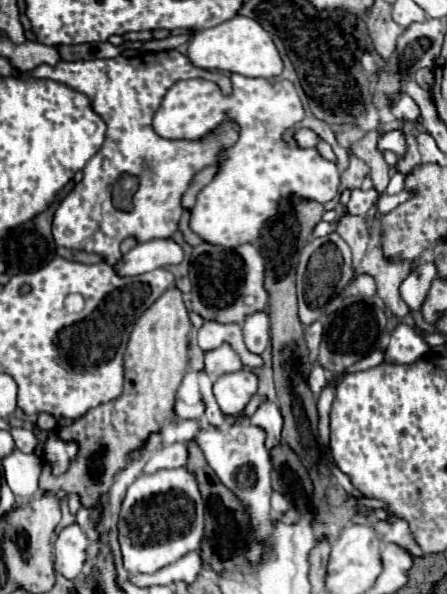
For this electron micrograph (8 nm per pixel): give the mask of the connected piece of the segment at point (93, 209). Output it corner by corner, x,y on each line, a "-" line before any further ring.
172,49
169,51
138,53
130,57
114,57
112,59
91,59
78,61
58,61
54,71
48,71
48,65
40,65
28,73
16,73
20,79
52,79
56,83
62,83
78,93
88,95
92,109
96,115
104,117
106,123
106,141
100,147
100,151
86,163
84,177
80,183
74,185
74,189
60,201
54,219
52,219
52,237
56,245
68,247
68,249
82,249
88,253
98,253
106,259
108,265
116,265
122,259
120,253
120,241
128,235
138,237
138,241
150,241
150,239
166,239
172,237
178,229
180,217
182,217
182,195
188,191
188,187
194,181
194,175
200,173
206,165
220,159
220,155
230,149
238,139
238,129
232,129
232,125
220,125
214,135
208,135
206,139
186,141
186,139
162,139
152,129
152,117
166,95
166,91
180,79
190,77
206,77
214,83
218,83
224,91
224,95
232,93
230,77
224,73
214,73
206,69
192,67
186,55

